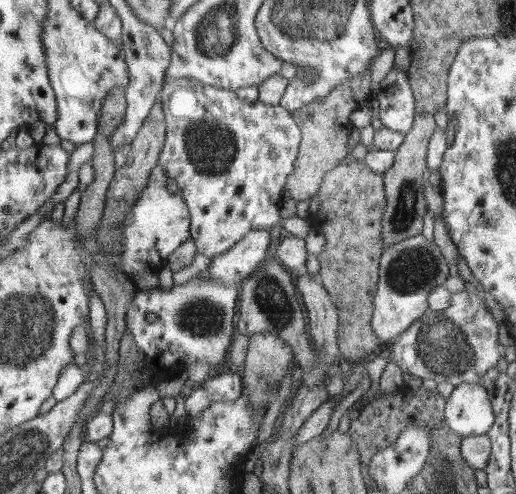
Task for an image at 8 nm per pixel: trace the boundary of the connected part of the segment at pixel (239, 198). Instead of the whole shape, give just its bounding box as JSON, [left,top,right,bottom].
[159,79,303,260]

